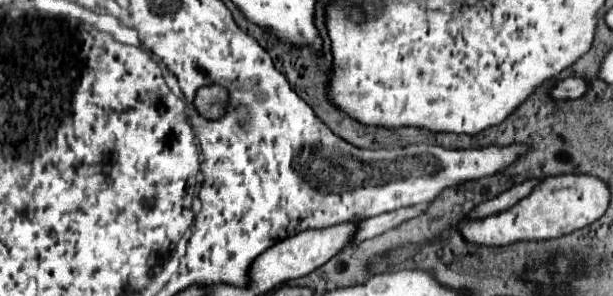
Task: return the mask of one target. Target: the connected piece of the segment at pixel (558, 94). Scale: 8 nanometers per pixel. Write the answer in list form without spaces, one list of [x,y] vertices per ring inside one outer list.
[[[569,77],[569,79],[559,81],[559,83],[549,91],[549,95],[555,97],[555,99],[577,99],[577,97],[581,97],[585,91],[587,91],[587,85],[585,85],[581,79]]]

